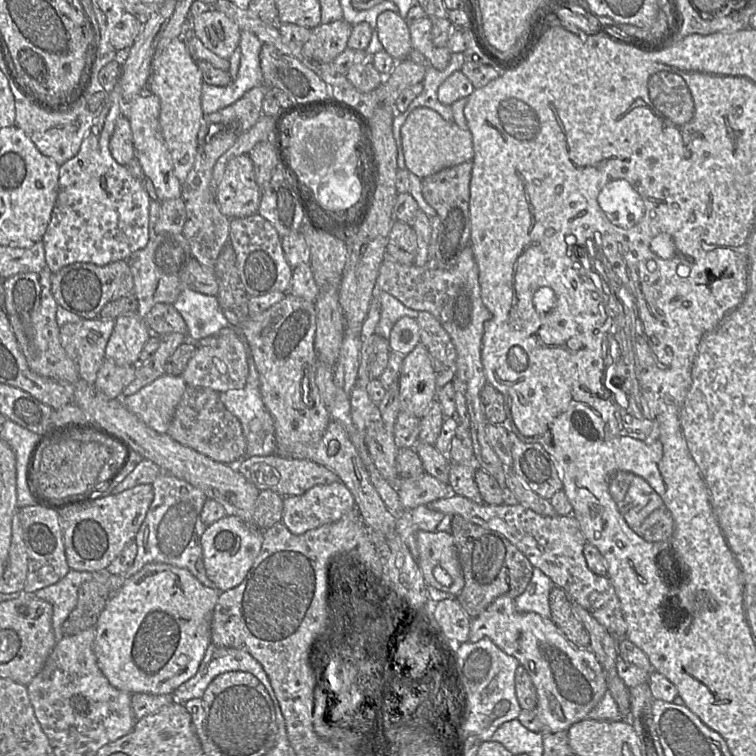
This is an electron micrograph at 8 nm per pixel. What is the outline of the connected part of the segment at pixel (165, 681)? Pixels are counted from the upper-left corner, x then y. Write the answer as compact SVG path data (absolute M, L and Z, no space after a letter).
M149 563L107 601L95 625L94 653L109 683L130 694L172 694L192 678L211 643L211 622L219 594L205 587L187 569Z

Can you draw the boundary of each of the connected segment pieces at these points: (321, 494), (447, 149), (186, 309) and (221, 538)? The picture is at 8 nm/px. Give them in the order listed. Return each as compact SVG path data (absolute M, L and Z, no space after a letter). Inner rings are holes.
M341 482L316 485L301 495L285 496L281 522L293 533L303 534L324 524L335 522L348 513L356 512L352 493Z
M415 108L401 127L402 148L406 168L424 179L442 169L457 166L474 157L472 134L447 122L439 113L427 108Z
M182 290L173 305L185 321L188 340L192 342L213 336L229 326L216 296Z
M225 515L206 527L201 536L205 571L221 591L232 589L244 580L261 550L262 533L253 523L234 515Z

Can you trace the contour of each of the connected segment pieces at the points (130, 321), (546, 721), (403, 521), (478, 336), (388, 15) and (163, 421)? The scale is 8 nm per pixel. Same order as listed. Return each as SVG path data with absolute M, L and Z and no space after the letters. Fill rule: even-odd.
M137 314L117 317L106 345L105 360L118 365L137 366L139 355L151 335L145 320Z
M502 595L497 597L483 612L470 620L469 642L475 643L488 637L506 654L515 657L527 670L537 693L537 706L533 710L521 710L517 720L535 733L568 731L571 725L585 718L601 701L607 691L602 666L590 648L581 648L570 643L550 618L534 612L516 610L513 599Z
M420 505L411 510L402 509L396 515L396 532L408 547L413 559L418 561L416 533L418 531L434 532L445 514L431 510L427 505Z
M439 216L430 218L430 224L431 239L426 264L422 267L414 264L404 265L385 254L376 284L380 291L391 294L406 307L431 313L449 334L456 349L456 378L462 383L468 408L474 464L492 475L502 488L506 486L506 467L487 440L485 433L487 420L480 400L481 390L487 384L481 350L485 323L489 320L490 313L481 299L478 266L470 244L461 252L457 264L452 269L439 268L436 259Z
M386 10L377 18L376 30L383 49L396 62L408 58L413 49L409 25L398 13Z
M164 374L150 384L141 388L133 395L121 398L123 405L138 416L147 426L158 433L167 433L175 409L182 399L182 396L188 385L182 376L170 376Z

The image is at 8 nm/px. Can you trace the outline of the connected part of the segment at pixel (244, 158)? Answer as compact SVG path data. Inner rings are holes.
M248 154L232 158L225 168L221 181L216 187L216 201L223 215L228 219L244 218L258 213L262 189L254 172L253 162Z

